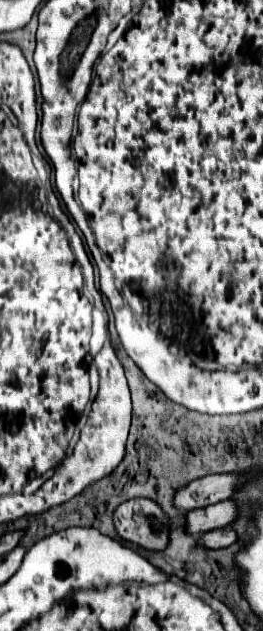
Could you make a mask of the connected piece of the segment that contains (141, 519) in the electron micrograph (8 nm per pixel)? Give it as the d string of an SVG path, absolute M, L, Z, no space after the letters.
M130 499L118 505L114 527L120 539L144 549L162 551L168 543L168 517L150 499Z

